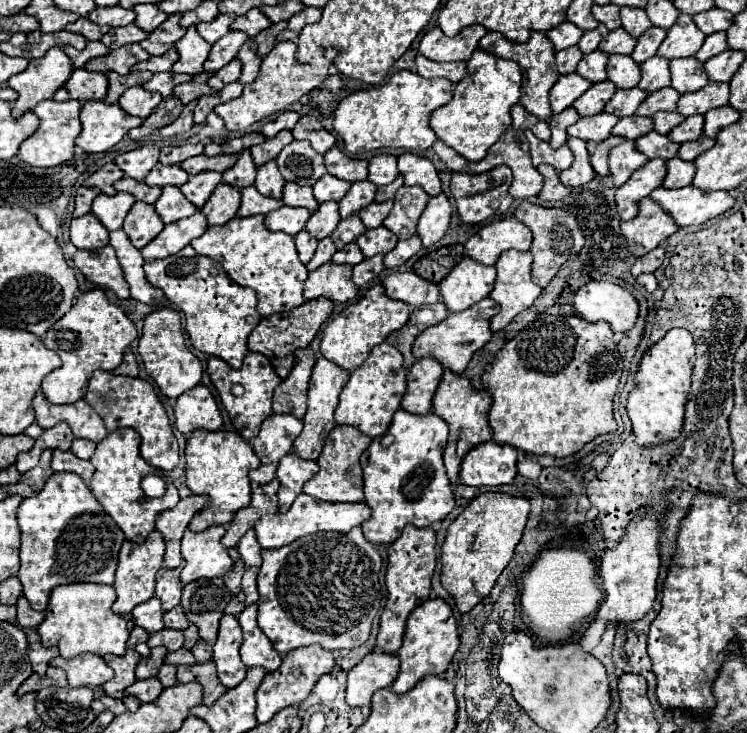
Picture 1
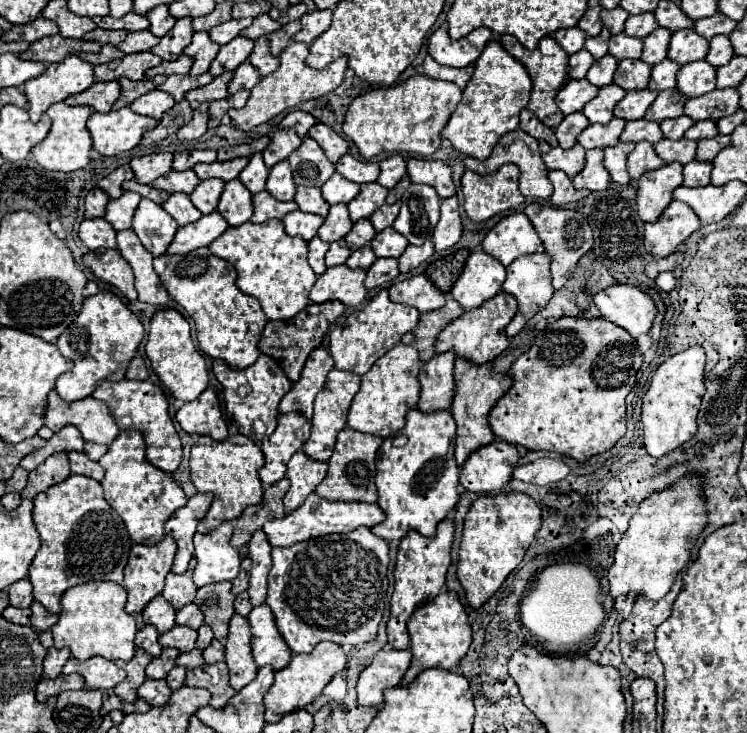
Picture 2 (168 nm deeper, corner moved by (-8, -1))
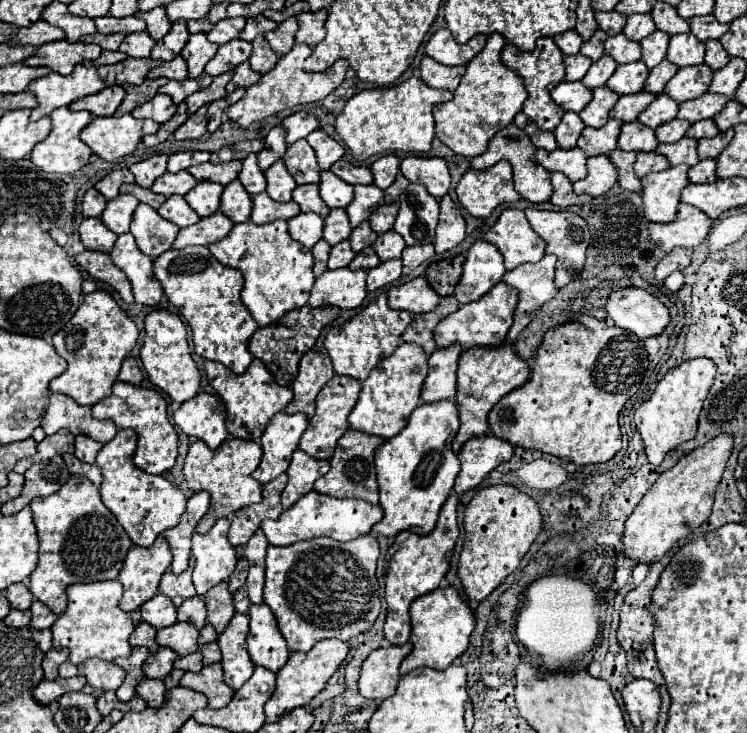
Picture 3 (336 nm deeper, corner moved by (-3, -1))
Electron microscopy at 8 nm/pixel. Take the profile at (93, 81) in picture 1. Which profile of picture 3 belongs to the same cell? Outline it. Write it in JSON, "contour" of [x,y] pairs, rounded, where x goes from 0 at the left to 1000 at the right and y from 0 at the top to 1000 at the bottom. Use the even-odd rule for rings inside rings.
{"contour":[[[151,116],[151,119],[143,119],[122,132],[111,132],[111,135],[103,135],[100,141],[92,143],[92,149],[98,151],[119,151],[124,154],[127,160],[146,160],[154,154],[154,149],[159,146],[159,141],[165,141],[167,135],[167,121],[162,116]]]}

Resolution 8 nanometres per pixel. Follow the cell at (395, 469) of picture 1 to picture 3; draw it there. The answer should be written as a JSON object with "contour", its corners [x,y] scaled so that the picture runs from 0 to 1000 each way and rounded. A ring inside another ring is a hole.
{"contour":[[[609,547],[566,550],[550,563],[545,583],[505,613],[502,640],[515,705],[499,719],[502,730],[529,733],[545,722],[553,722],[558,730],[572,730],[580,724],[590,689],[598,683],[617,640],[612,621],[598,610],[601,596],[606,599],[612,585],[614,558]]]}

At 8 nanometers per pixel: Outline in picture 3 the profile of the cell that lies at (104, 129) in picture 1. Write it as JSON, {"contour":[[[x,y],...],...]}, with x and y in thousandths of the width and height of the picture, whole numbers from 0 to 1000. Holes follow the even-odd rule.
{"contour":[[[175,154],[165,160],[127,160],[119,173],[108,179],[108,190],[141,220],[154,220],[178,209],[191,184],[207,181],[213,168],[197,162],[186,165]]]}

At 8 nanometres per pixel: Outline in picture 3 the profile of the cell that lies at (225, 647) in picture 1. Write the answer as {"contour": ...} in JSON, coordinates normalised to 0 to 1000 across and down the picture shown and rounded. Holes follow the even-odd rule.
{"contour":[[[315,836],[304,858],[290,872],[299,891],[296,907],[301,915],[301,932],[309,940],[320,940],[339,921],[341,913],[331,891],[331,874],[328,874],[331,861],[333,861],[333,839]]]}

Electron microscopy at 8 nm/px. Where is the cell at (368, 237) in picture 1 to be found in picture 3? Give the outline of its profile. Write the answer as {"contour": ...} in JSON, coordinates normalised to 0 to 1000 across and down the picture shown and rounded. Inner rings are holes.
{"contour":[[[518,315],[518,318],[507,321],[502,326],[502,332],[499,332],[499,340],[505,342],[505,348],[507,348],[510,356],[521,356],[521,353],[537,351],[537,345],[539,345],[542,337],[545,334],[539,332],[539,323],[534,318],[529,318],[529,315]]]}

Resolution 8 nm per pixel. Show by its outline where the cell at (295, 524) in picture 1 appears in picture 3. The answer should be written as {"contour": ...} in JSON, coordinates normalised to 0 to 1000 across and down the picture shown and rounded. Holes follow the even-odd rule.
{"contour":[[[414,670],[392,692],[379,697],[373,708],[355,708],[349,722],[363,744],[392,744],[398,738],[411,738],[422,733],[443,733],[448,738],[470,738],[481,730],[497,727],[497,719],[513,708],[513,694],[507,689],[494,689],[483,681],[451,681]]]}

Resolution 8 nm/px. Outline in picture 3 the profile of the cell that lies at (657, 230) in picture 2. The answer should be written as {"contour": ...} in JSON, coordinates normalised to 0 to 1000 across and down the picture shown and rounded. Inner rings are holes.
{"contour":[[[912,277],[909,296],[901,304],[871,304],[871,326],[890,342],[901,342],[904,337],[928,340],[946,323],[954,299],[946,296],[941,288],[930,285],[928,280]]]}

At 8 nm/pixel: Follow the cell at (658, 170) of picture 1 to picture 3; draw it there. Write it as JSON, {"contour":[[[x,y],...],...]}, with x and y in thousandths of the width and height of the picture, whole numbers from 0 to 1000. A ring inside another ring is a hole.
{"contour":[[[906,225],[882,236],[863,239],[861,247],[861,280],[869,302],[904,302],[912,277],[912,258],[922,252],[922,228]]]}

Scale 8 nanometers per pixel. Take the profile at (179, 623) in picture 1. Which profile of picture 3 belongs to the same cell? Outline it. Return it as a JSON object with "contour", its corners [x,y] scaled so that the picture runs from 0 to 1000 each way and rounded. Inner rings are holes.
{"contour":[[[258,814],[245,820],[245,825],[237,831],[237,847],[253,847],[264,858],[269,858],[277,850],[277,834],[272,814]]]}

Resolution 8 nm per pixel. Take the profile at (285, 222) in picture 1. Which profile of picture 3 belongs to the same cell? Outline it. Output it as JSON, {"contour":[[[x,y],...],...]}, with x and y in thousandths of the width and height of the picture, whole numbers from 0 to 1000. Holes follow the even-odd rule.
{"contour":[[[400,291],[387,299],[387,318],[395,329],[411,334],[414,340],[432,323],[432,296],[422,291]]]}

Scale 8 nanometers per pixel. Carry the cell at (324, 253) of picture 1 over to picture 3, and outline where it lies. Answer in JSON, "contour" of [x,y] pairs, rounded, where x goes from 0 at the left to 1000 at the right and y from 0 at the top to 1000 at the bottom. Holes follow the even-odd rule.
{"contour":[[[456,329],[451,332],[446,340],[443,340],[443,348],[440,348],[440,367],[456,367],[456,364],[465,364],[470,356],[473,356],[475,345],[467,334],[467,329]]]}

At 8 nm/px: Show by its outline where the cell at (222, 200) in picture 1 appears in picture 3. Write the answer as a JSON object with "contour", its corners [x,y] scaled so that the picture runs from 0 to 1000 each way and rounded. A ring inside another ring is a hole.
{"contour":[[[320,244],[301,252],[301,261],[296,266],[296,282],[293,282],[296,291],[301,291],[312,304],[325,304],[333,302],[336,285],[339,285],[336,266],[328,261]]]}

